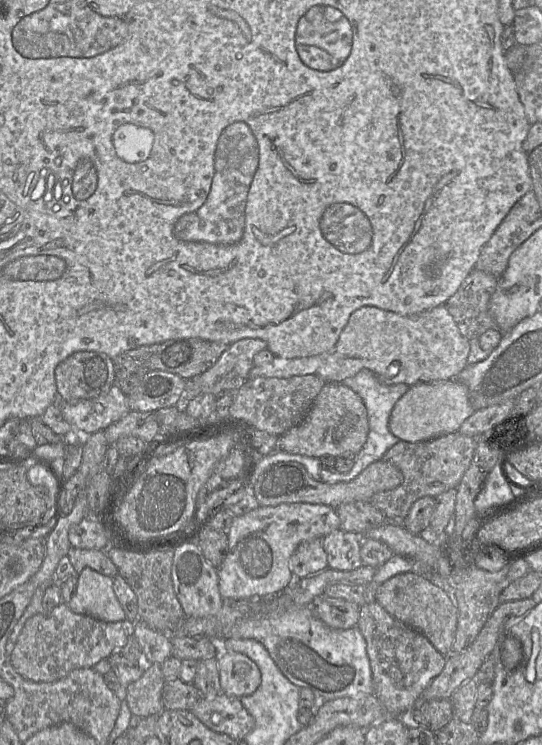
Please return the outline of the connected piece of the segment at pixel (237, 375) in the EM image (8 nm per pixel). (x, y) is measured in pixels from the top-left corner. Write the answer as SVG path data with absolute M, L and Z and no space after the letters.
M258 338L235 341L221 354L217 362L199 376L186 380L186 397L198 394L218 395L224 391L237 391L249 378L256 353L267 348Z

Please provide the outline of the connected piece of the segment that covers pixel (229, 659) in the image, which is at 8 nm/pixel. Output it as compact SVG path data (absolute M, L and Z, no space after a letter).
M219 651L217 656L221 692L243 697L253 694L261 683L258 666L246 655L234 651Z

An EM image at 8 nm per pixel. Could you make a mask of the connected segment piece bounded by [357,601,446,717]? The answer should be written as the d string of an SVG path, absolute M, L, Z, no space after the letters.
M377 601L360 607L357 627L366 641L373 693L392 715L408 717L424 689L442 672L446 656L438 652L424 635L390 615Z

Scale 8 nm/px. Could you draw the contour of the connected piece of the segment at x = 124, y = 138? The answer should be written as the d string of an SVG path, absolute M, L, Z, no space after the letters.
M132 123L120 125L112 138L116 154L130 163L146 160L150 155L153 141L154 135L151 130L142 126L136 127Z

